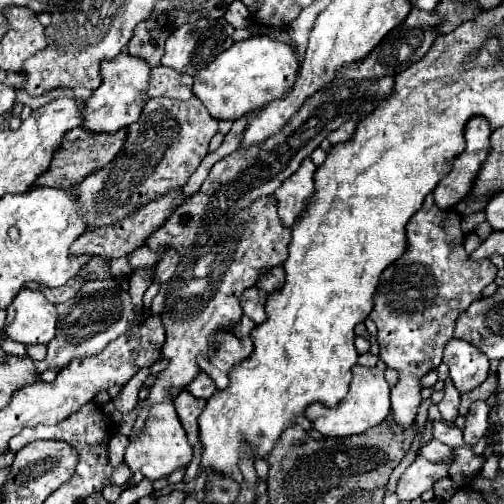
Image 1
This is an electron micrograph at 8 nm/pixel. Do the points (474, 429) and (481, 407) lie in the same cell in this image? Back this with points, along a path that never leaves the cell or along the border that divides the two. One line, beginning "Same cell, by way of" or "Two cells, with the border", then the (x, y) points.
Same cell, by way of (480, 418)

